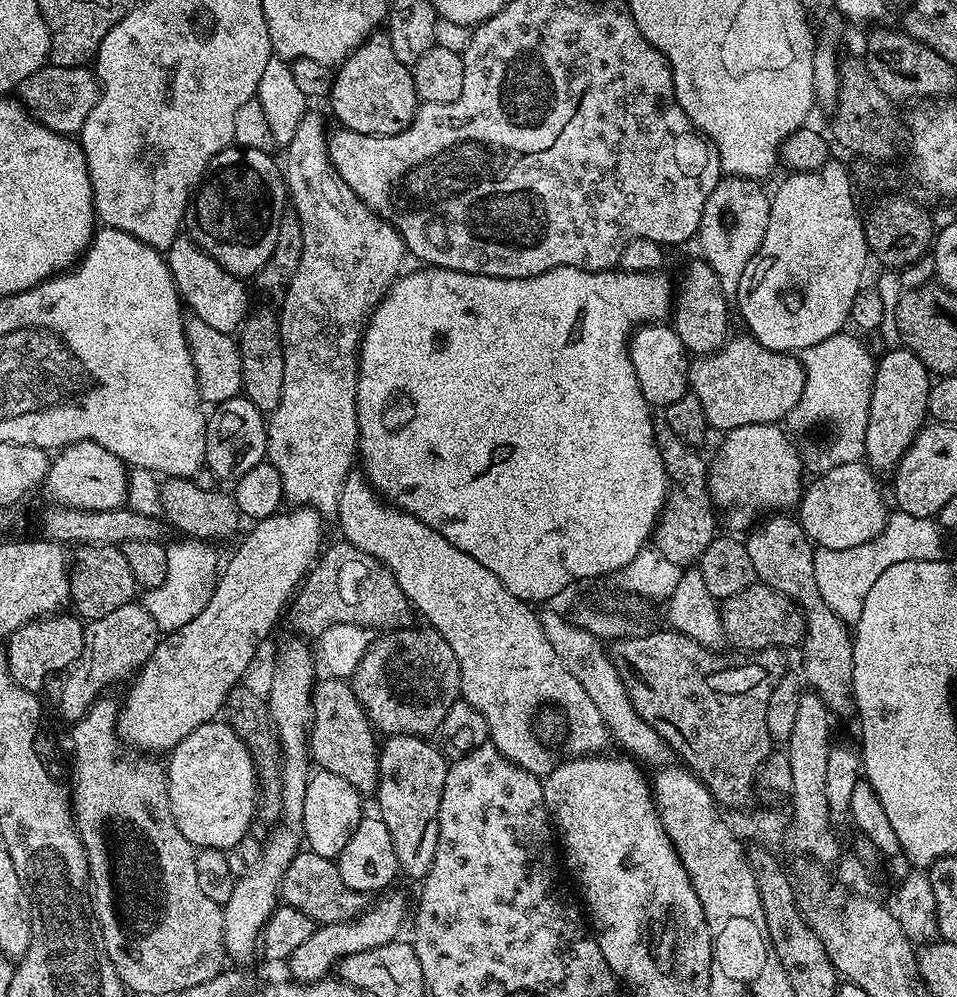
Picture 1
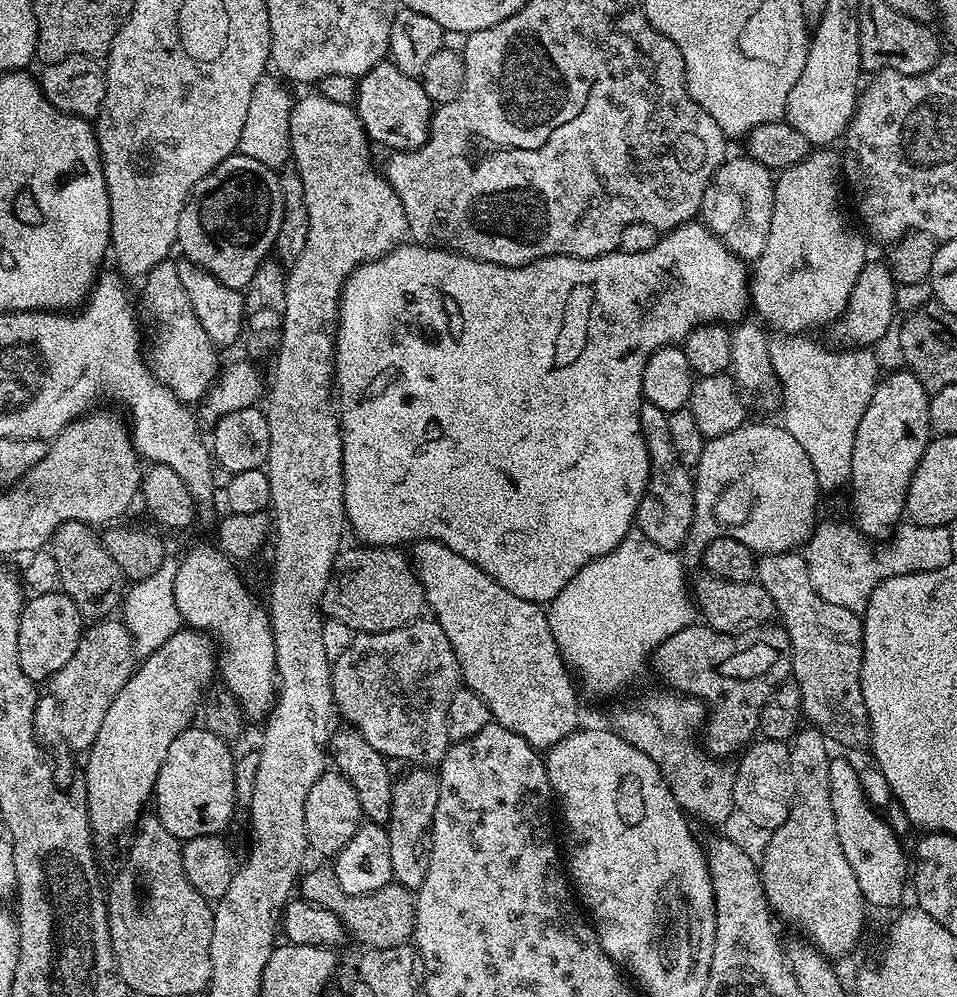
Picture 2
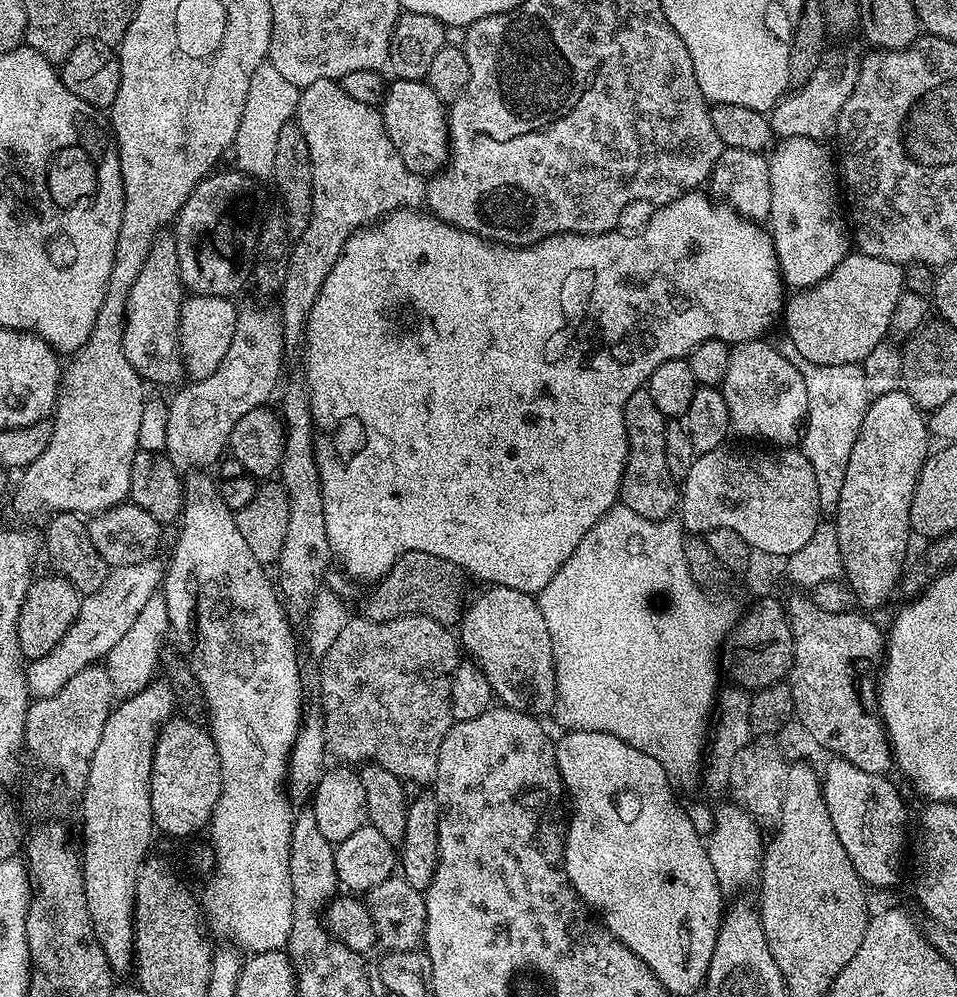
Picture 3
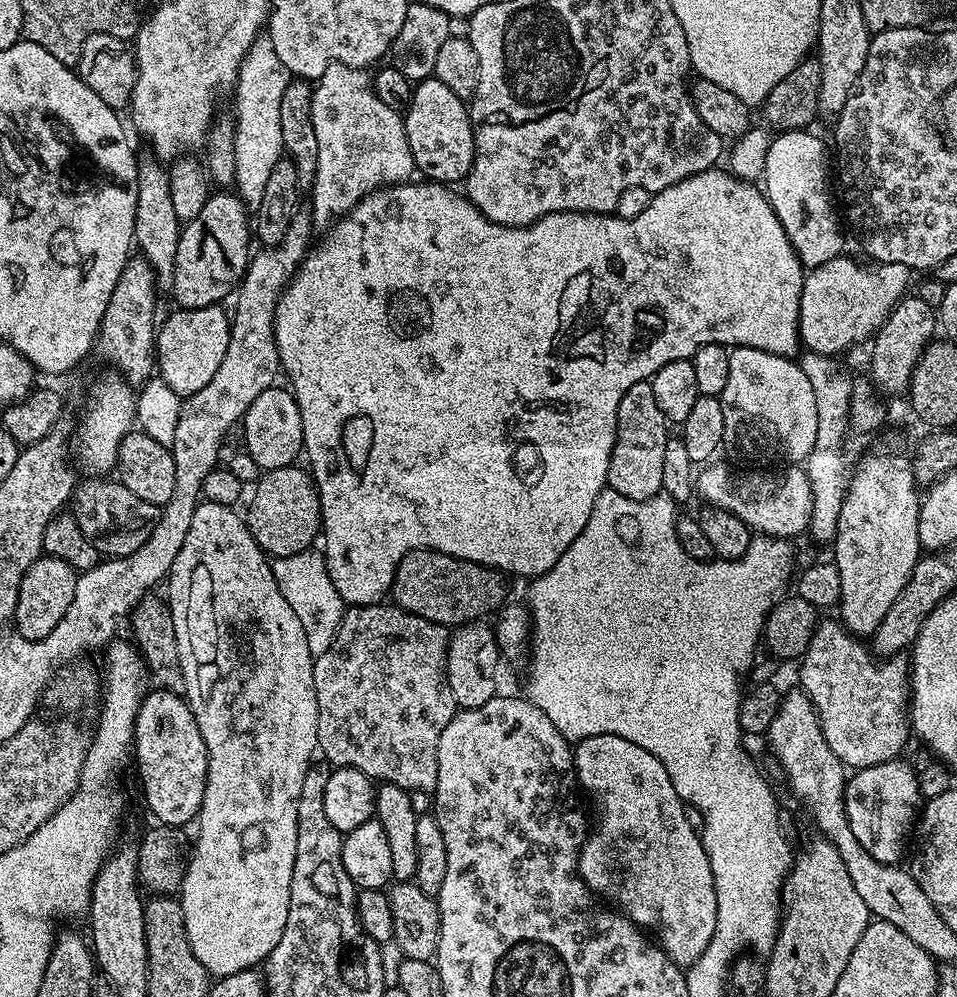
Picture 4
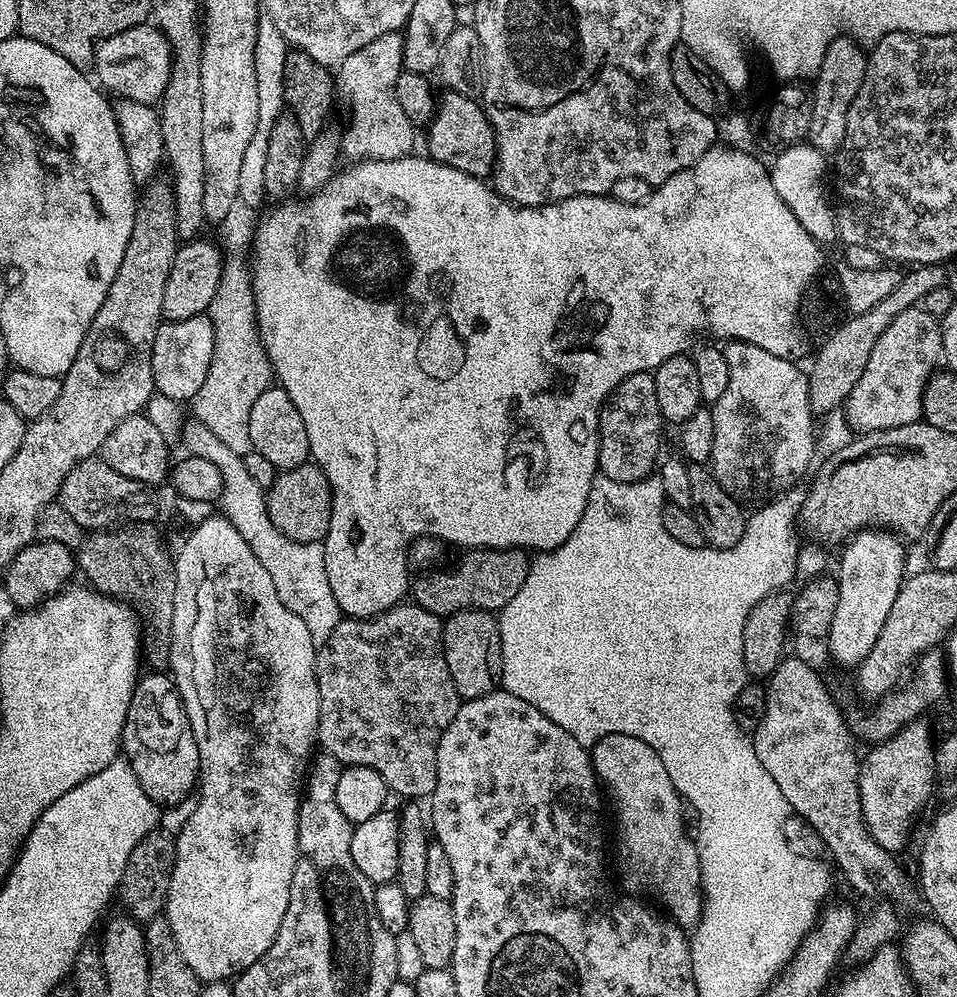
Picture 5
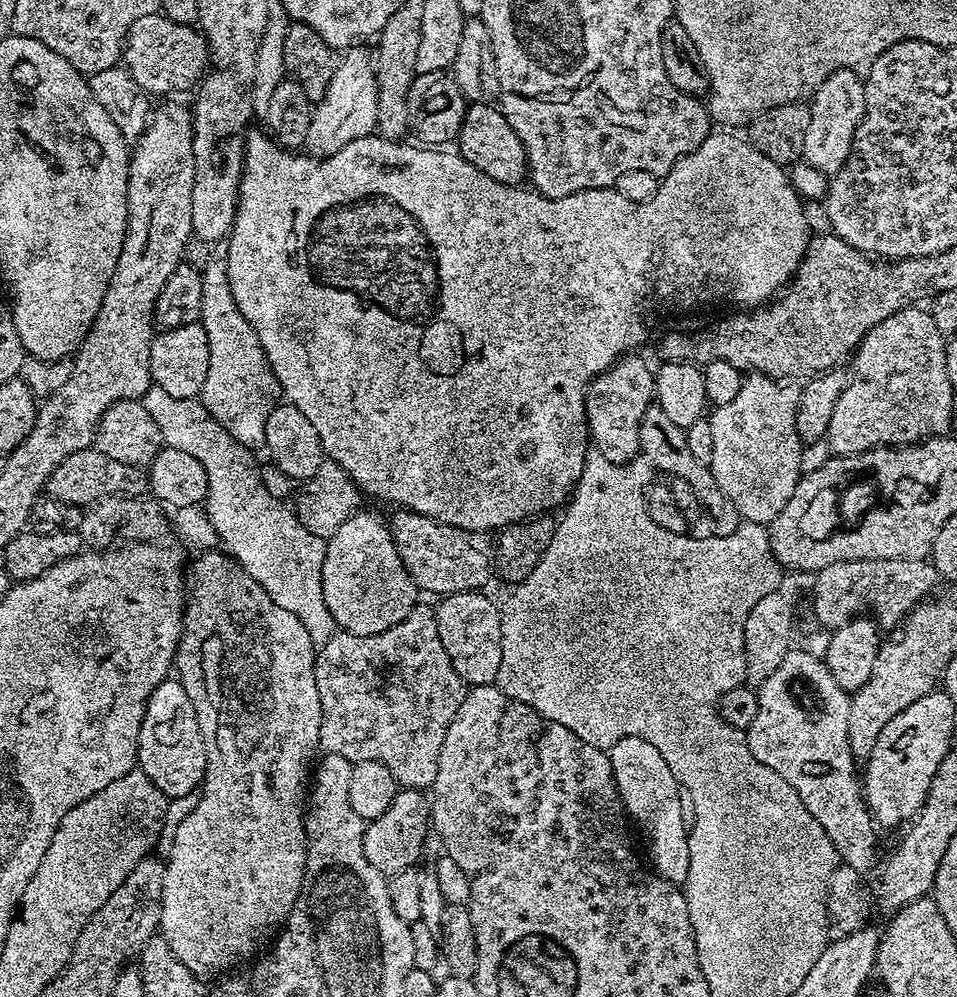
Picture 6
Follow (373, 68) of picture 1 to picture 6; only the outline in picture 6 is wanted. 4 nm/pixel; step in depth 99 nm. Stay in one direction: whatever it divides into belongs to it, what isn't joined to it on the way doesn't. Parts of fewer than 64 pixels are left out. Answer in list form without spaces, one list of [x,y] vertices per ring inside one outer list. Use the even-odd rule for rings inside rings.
[[[472,102],[465,107],[464,121],[458,137],[459,144],[459,156],[470,162],[470,166],[482,170],[482,174],[494,178],[494,182],[517,186],[525,183],[528,174],[526,152],[518,134],[514,134],[510,122],[506,122],[506,118],[495,103]]]

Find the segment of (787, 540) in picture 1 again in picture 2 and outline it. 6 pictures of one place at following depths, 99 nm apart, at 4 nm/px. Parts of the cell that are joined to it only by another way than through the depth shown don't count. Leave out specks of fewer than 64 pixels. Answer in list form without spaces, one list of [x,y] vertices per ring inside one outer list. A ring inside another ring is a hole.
[[[799,551],[761,555],[756,562],[755,579],[770,594],[776,607],[779,623],[788,632],[792,643],[792,675],[798,690],[802,690],[803,719],[817,728],[833,745],[860,748],[869,743],[868,711],[862,698],[860,667],[864,657],[864,621],[857,613],[844,606],[826,602],[811,586],[805,557]]]

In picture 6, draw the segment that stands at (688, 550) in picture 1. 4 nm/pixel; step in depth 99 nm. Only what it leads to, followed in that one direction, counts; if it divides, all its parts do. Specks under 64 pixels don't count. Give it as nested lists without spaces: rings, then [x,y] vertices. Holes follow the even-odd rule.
[[[625,354],[609,366],[605,372],[600,372],[588,383],[584,390],[584,409],[586,410],[586,422],[590,444],[595,451],[602,454],[609,462],[625,464],[641,455],[640,439],[638,438],[638,426],[642,422],[642,414],[654,403],[656,395],[656,378],[653,365],[648,365],[640,354]]]

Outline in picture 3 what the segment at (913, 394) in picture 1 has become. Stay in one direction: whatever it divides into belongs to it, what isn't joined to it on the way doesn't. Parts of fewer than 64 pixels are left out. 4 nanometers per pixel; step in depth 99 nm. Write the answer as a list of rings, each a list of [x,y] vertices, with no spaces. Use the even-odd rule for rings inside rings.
[[[899,390],[882,394],[869,403],[857,441],[850,451],[834,516],[844,563],[843,575],[861,609],[882,607],[905,575],[908,536],[913,535],[910,502],[922,466],[930,455],[928,440],[930,433],[925,413],[907,392]]]

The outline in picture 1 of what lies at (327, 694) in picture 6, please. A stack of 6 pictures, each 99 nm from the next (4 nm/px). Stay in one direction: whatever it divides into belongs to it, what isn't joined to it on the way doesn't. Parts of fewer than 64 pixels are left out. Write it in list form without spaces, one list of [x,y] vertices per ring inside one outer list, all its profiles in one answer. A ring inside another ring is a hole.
[[[409,626],[399,630],[389,631],[369,643],[366,654],[350,677],[352,690],[358,702],[363,706],[364,712],[368,715],[373,729],[377,733],[389,736],[421,736],[431,737],[439,733],[442,726],[442,718],[450,710],[450,706],[461,699],[460,694],[460,667],[454,650],[450,650],[450,642],[438,634],[430,626],[415,628]]]

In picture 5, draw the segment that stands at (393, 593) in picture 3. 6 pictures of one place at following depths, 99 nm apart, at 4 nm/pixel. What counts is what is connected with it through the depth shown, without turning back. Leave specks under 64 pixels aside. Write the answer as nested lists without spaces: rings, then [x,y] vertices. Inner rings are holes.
[[[478,548],[468,550],[453,568],[437,567],[419,573],[416,585],[412,588],[411,599],[419,608],[441,618],[452,616],[462,610],[482,610],[499,613],[501,608],[518,594],[530,567],[527,551],[514,548]],[[437,571],[437,572],[436,572]]]

